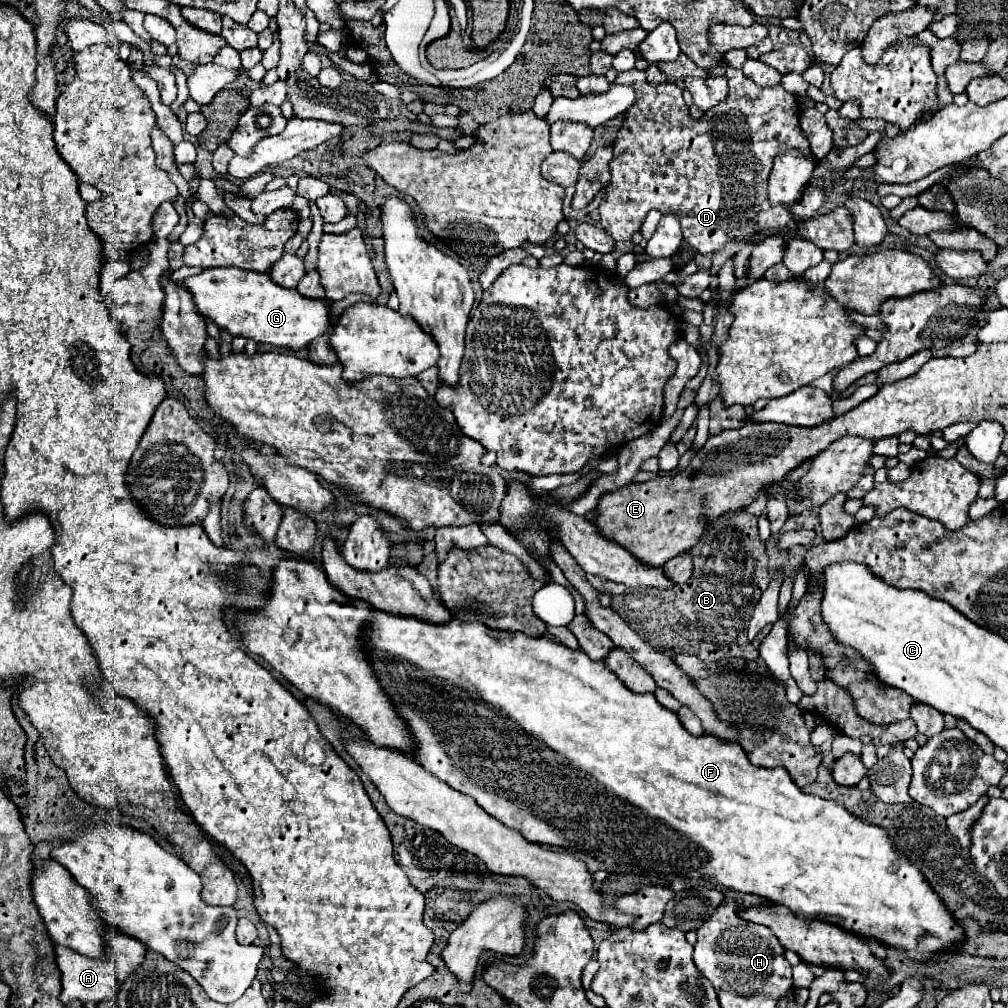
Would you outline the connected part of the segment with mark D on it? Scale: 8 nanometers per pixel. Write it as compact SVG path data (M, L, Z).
M727 66L725 76L729 80L727 100L711 108L711 112L705 112L701 120L693 120L685 100L681 100L681 88L677 88L675 84L663 82L651 86L647 82L647 74L637 68L617 74L615 84L633 86L637 100L625 112L623 126L613 142L613 160L609 166L611 180L605 188L601 204L597 206L601 226L615 240L631 240L631 236L639 232L649 210L659 210L661 214L677 214L685 242L699 254L715 254L727 242L757 240L757 234L771 230L773 234L789 238L785 240L783 264L795 278L799 278L805 274L805 270L817 266L823 260L823 250L797 234L797 224L785 210L785 206L773 206L769 202L767 178L773 158L783 150L799 150L811 156L809 142L799 128L801 108L795 96L785 92L781 86L761 88L745 78L741 70L731 66Z

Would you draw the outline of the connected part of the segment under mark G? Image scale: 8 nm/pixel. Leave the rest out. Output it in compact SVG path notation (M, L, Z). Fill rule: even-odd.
M223 266L203 270L181 282L193 296L197 312L217 324L219 330L227 330L231 336L255 340L257 344L269 344L275 348L301 350L313 338L325 334L331 326L329 302L311 302L297 290L277 286L267 274L247 272L237 266Z

